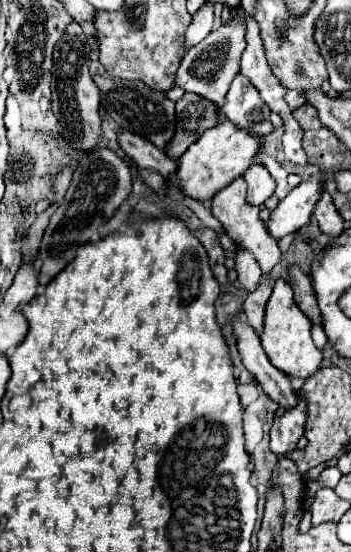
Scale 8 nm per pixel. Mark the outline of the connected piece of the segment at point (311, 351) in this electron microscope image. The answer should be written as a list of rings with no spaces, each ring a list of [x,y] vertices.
[[[282,278],[276,280],[274,292],[266,304],[266,314],[264,314],[264,328],[260,334],[262,348],[266,350],[272,366],[282,370],[288,376],[298,376],[298,378],[310,378],[322,362],[322,352],[314,346],[312,336],[310,336],[310,320],[300,312],[300,308],[294,304],[292,298],[292,288],[288,288],[288,282]]]

